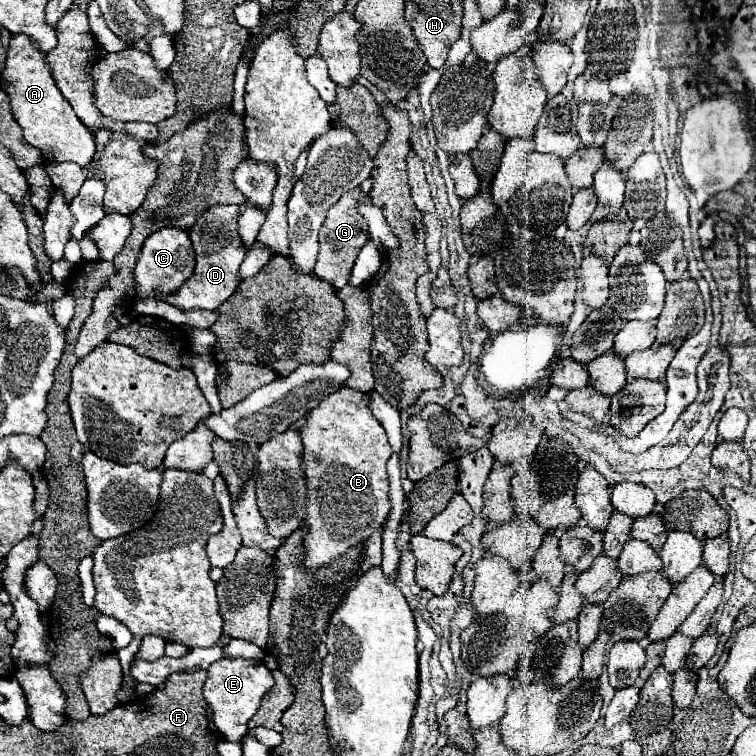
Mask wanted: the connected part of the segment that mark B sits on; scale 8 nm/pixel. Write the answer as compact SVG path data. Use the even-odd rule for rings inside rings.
M341 388L329 394L315 406L303 420L301 442L303 442L303 460L301 468L305 472L305 480L309 486L307 502L305 502L305 522L303 526L309 530L307 538L303 538L303 566L309 574L317 574L317 570L329 566L335 558L345 554L349 548L363 544L371 534L383 526L391 504L389 504L389 480L385 464L393 454L387 434L383 426L373 418L369 410L369 396L351 388Z

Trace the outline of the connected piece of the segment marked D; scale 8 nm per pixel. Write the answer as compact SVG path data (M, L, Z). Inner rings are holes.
M219 204L203 212L195 226L189 228L189 236L197 254L197 264L193 276L173 295L164 297L157 292L160 299L181 308L181 310L217 310L237 288L237 270L245 258L245 250L241 246L241 238L237 232L237 216L239 206L235 204Z

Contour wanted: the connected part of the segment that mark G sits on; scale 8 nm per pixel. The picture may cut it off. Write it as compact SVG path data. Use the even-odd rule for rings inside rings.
M351 190L347 194L343 194L339 198L337 204L333 204L327 212L327 218L319 230L319 256L317 256L317 264L315 264L315 276L329 282L335 290L343 288L349 280L351 268L355 264L355 258L361 250L361 246L367 242L369 232L367 232L367 222L361 218L361 214L355 210L355 202L357 202L357 190Z

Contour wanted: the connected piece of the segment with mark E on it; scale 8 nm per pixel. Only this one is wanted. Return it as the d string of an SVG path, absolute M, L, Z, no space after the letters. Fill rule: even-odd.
M221 658L209 666L207 680L203 686L203 696L213 710L213 722L215 724L229 724L221 730L225 740L239 742L239 744L243 742L243 736L249 730L245 724L257 712L261 698L265 696L265 692L271 686L273 686L271 670L259 660L243 660L243 658L227 660L227 658Z

